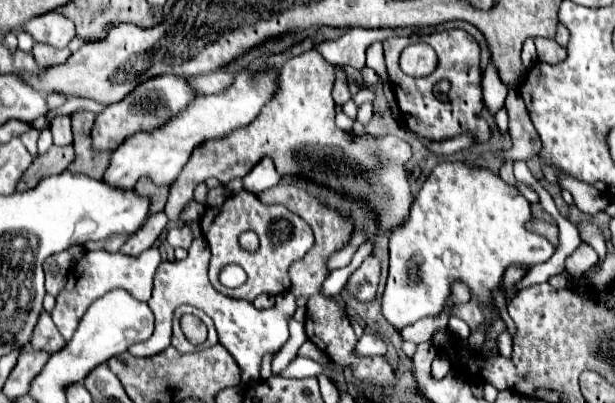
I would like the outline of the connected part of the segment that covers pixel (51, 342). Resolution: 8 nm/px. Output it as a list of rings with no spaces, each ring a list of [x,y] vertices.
[[[43,311],[39,315],[39,321],[37,321],[33,337],[31,337],[31,345],[33,345],[33,349],[45,349],[49,353],[63,349],[63,345],[65,345],[63,337],[55,329],[55,323],[51,321],[51,315],[47,311]]]

